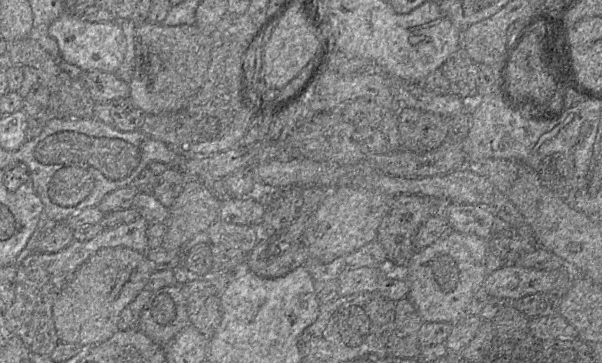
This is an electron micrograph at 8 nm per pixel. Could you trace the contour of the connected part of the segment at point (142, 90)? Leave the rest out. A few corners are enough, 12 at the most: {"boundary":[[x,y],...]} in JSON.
{"boundary":[[136,28],[134,108],[176,112],[202,87],[212,36]]}

